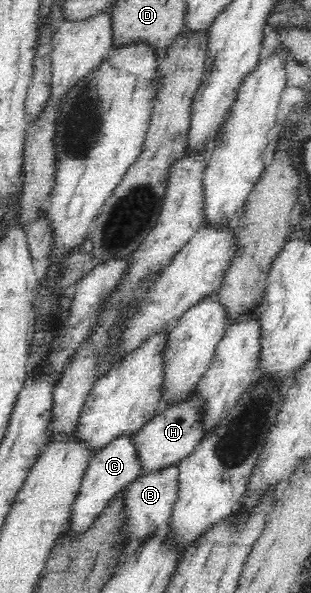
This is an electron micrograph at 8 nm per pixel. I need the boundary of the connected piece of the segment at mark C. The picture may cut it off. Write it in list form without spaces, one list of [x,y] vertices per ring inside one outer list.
[[[129,432],[117,434],[117,437],[107,445],[95,451],[83,477],[81,489],[72,505],[71,517],[67,523],[69,533],[85,531],[93,523],[94,517],[106,506],[107,501],[139,477],[142,472],[141,456],[137,452],[133,437],[134,434]]]

